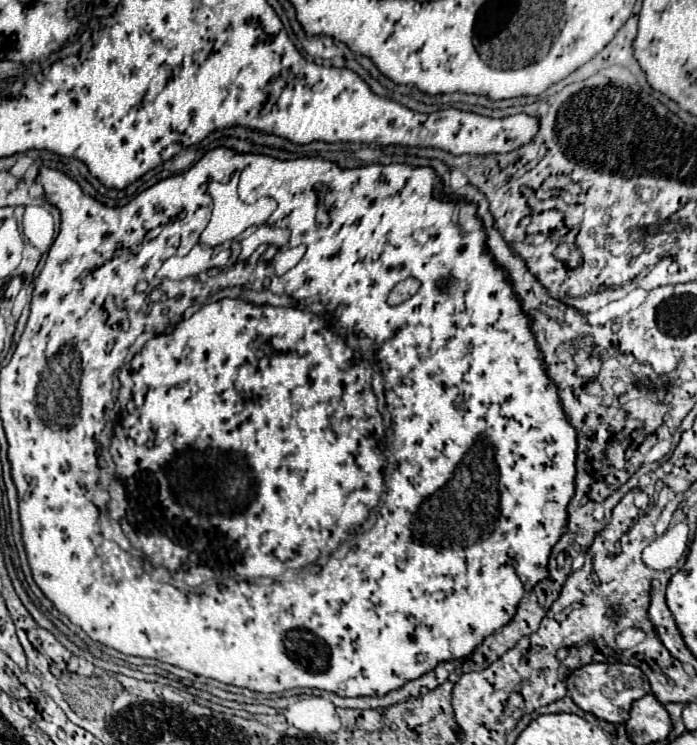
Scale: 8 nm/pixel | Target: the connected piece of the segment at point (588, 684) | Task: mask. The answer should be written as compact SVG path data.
M584 664L582 668L570 672L566 688L574 704L578 704L584 712L594 714L598 720L626 724L630 718L630 704L650 692L650 682L646 680L646 674L632 664Z

